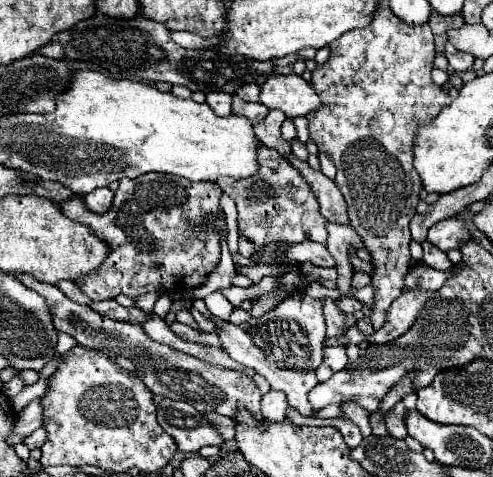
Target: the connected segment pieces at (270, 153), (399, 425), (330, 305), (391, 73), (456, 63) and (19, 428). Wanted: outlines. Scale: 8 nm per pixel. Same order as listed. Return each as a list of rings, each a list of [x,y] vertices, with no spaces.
[[[258,142],[258,160],[260,160],[260,184],[258,178],[232,180],[220,178],[218,186],[236,202],[238,206],[238,228],[240,234],[254,242],[256,248],[262,248],[272,242],[302,242],[314,240],[326,244],[326,220],[320,214],[318,200],[310,190],[308,182],[302,180],[302,174],[276,150],[268,150]]]
[[[398,402],[388,414],[386,414],[386,428],[394,438],[406,438],[406,424],[404,424],[404,416],[406,416],[406,408],[402,402]]]
[[[332,298],[322,300],[322,310],[324,310],[324,318],[326,318],[326,328],[328,328],[326,336],[338,336],[338,334],[342,334],[344,326],[352,326],[356,322],[356,318],[352,314],[342,318],[342,314],[338,312]]]
[[[382,2],[382,6],[378,6],[378,10],[374,12],[374,20],[370,26],[362,28],[362,30],[350,30],[350,34],[342,34],[342,38],[338,38],[338,42],[334,42],[330,46],[330,60],[322,66],[318,66],[312,74],[312,86],[314,90],[320,94],[322,98],[322,108],[308,114],[308,130],[310,130],[310,140],[316,142],[318,150],[326,156],[332,156],[336,168],[338,168],[338,174],[334,178],[336,186],[342,190],[344,194],[344,200],[348,204],[348,216],[350,216],[350,224],[352,228],[358,232],[358,236],[364,240],[370,256],[372,256],[372,264],[376,268],[374,276],[372,276],[372,286],[376,288],[376,308],[372,310],[372,326],[378,330],[382,324],[384,324],[384,316],[386,316],[386,310],[390,308],[390,304],[402,294],[404,290],[404,276],[408,274],[408,266],[412,262],[410,258],[410,252],[408,252],[408,244],[410,244],[410,222],[412,218],[416,216],[416,206],[420,202],[420,192],[422,192],[422,180],[418,178],[418,172],[414,170],[414,164],[412,164],[412,156],[414,156],[414,134],[418,132],[418,126],[426,124],[426,122],[432,122],[442,108],[446,108],[446,104],[452,102],[452,96],[448,94],[448,90],[444,90],[442,86],[434,84],[432,78],[430,78],[430,70],[432,70],[432,60],[434,60],[434,36],[428,28],[428,24],[422,24],[422,26],[408,26],[404,24],[400,18],[396,18],[390,10],[390,6],[386,2]]]
[[[450,42],[446,44],[446,50],[444,50],[444,56],[448,58],[448,64],[454,72],[466,72],[468,68],[472,68],[472,62],[474,62],[474,56],[472,54],[466,54],[466,52],[458,52]]]
[[[36,398],[32,400],[16,418],[16,428],[14,434],[8,438],[10,444],[18,444],[22,438],[30,436],[36,428],[42,426],[42,400]]]

